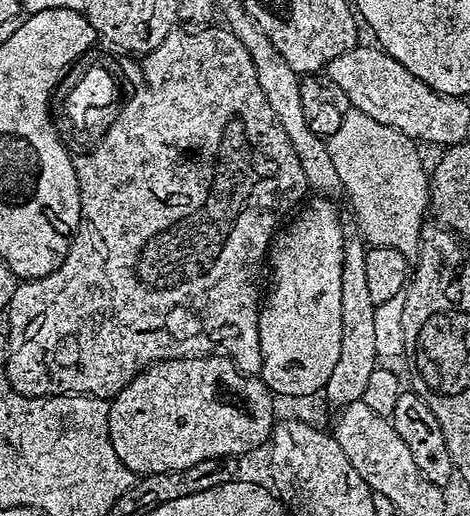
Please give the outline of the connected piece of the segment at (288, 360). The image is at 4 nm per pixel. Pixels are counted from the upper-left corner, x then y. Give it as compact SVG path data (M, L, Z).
M311 199L307 201L307 204L309 203L308 208L301 207L299 211L287 221L286 227L283 230L277 231L272 241L272 247L270 249L272 289L270 289L269 292L267 289L266 295L263 297L260 317L258 318L258 338L262 346L262 362L264 363L258 375L260 379L263 380L264 385L277 397L312 396L315 392L316 395L323 393L326 382L330 382L330 374L334 374L334 366L338 363L338 354L342 350L342 262L344 261L346 235L344 236L344 228L340 225L340 216L336 213L336 208L330 201L310 200Z

